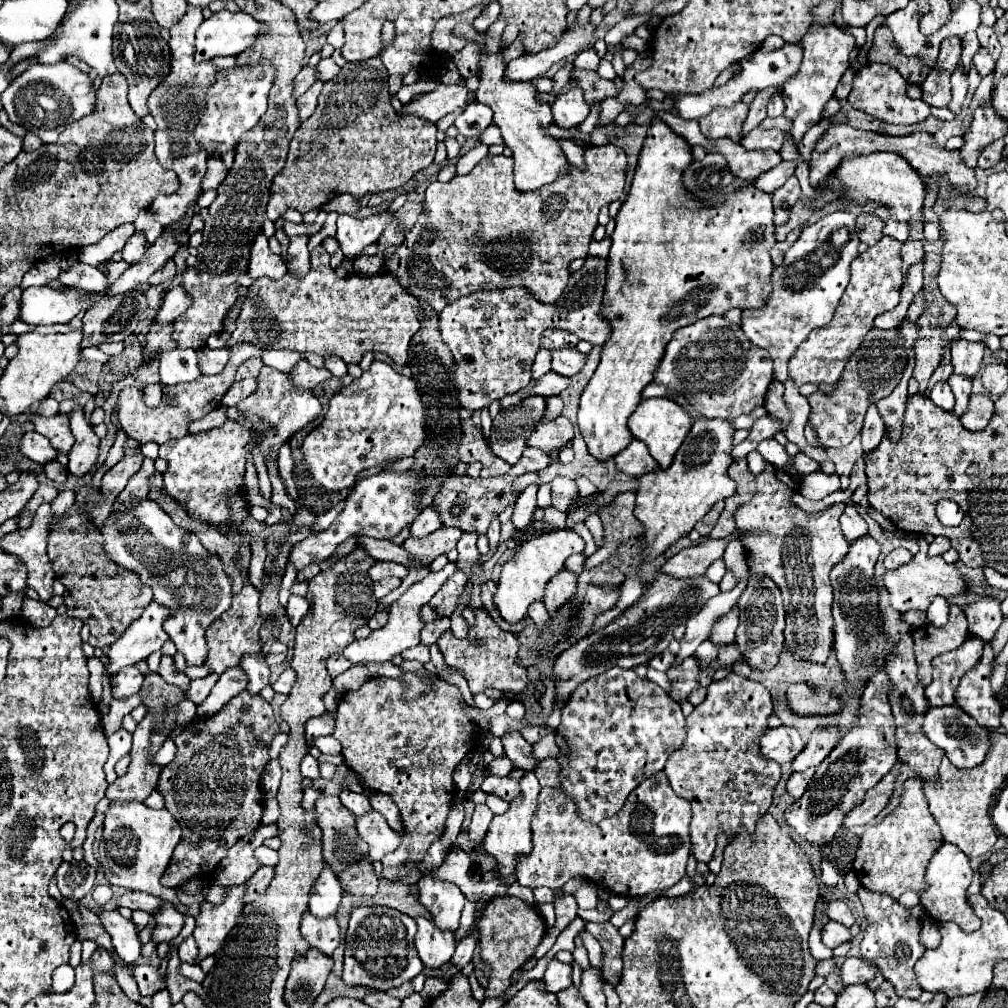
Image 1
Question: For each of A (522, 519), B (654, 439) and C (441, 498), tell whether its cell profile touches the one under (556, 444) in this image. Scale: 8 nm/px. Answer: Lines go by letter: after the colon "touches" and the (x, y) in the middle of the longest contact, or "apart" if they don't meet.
A: apart
B: apart
C: touches (538, 449)

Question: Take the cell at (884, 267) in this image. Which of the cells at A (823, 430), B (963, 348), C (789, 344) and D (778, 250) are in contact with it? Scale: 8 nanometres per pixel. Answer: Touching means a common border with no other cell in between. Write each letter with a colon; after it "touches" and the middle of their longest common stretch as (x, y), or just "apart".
A: touches (851, 353)
B: apart
C: touches (829, 321)
D: apart

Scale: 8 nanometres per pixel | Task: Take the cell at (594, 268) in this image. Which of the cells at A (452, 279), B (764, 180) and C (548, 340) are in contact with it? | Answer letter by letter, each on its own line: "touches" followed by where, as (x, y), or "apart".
A: touches (512, 286)
B: apart
C: touches (558, 329)

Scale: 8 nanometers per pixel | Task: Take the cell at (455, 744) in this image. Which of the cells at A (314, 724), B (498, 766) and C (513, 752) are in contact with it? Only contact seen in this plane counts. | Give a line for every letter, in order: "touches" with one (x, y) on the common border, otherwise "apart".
A: touches (334, 723)
B: apart
C: apart

